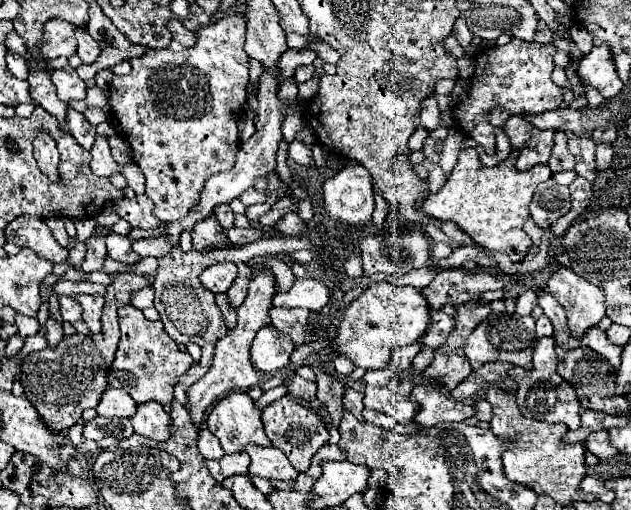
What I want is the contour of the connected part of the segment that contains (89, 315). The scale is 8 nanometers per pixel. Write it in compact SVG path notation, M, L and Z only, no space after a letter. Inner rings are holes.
M76 294L74 300L80 302L82 306L82 320L90 328L90 332L98 334L100 332L100 314L104 306L104 296L100 294Z

